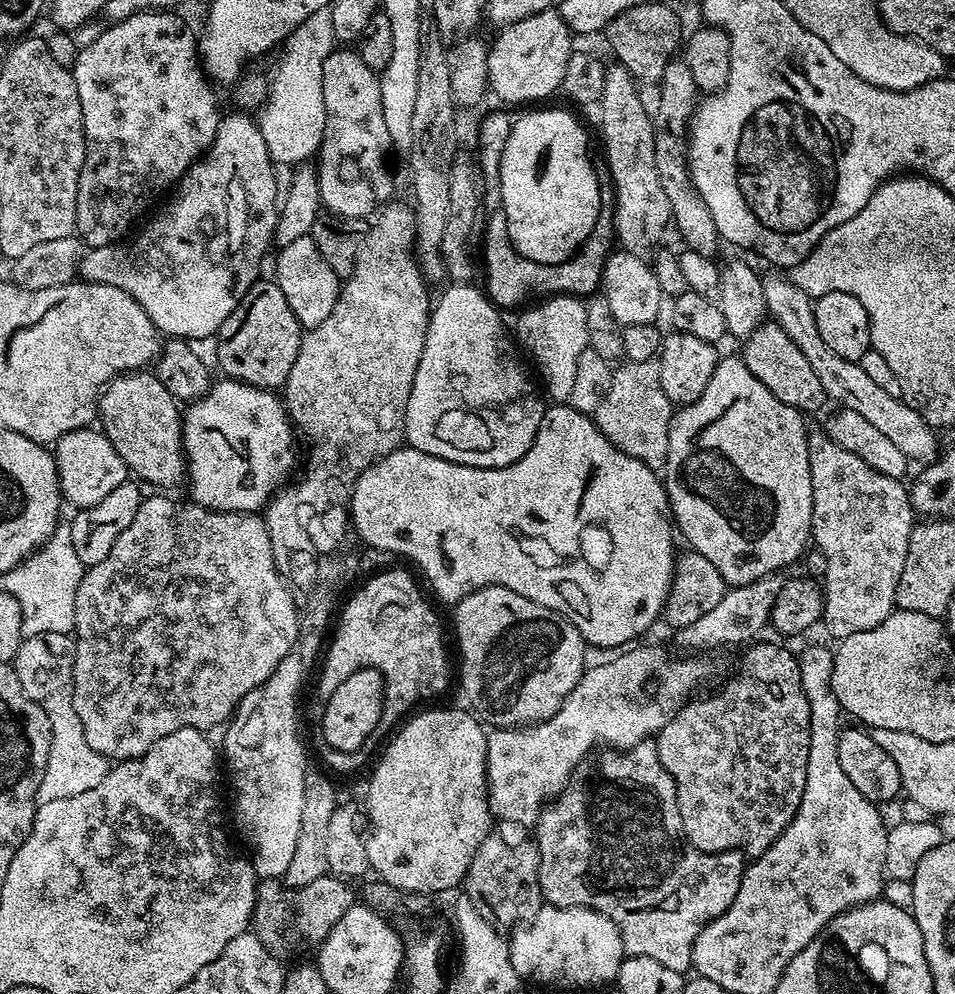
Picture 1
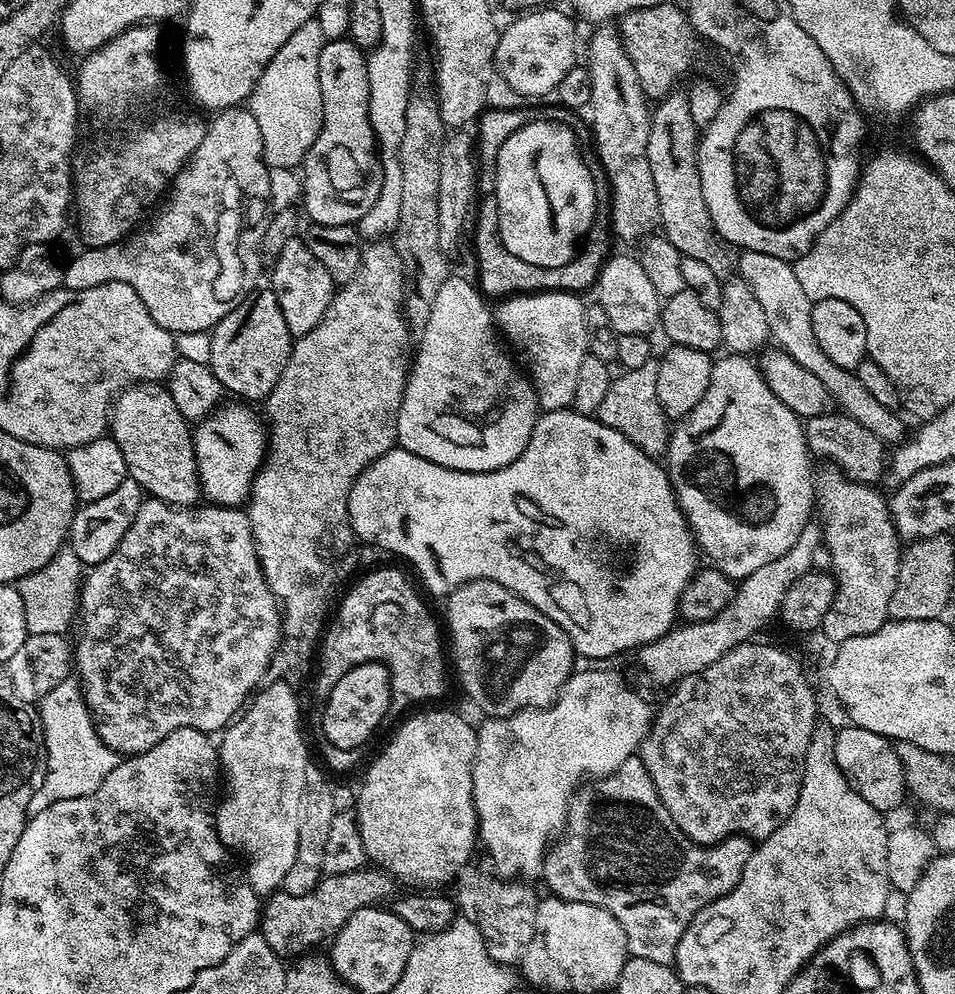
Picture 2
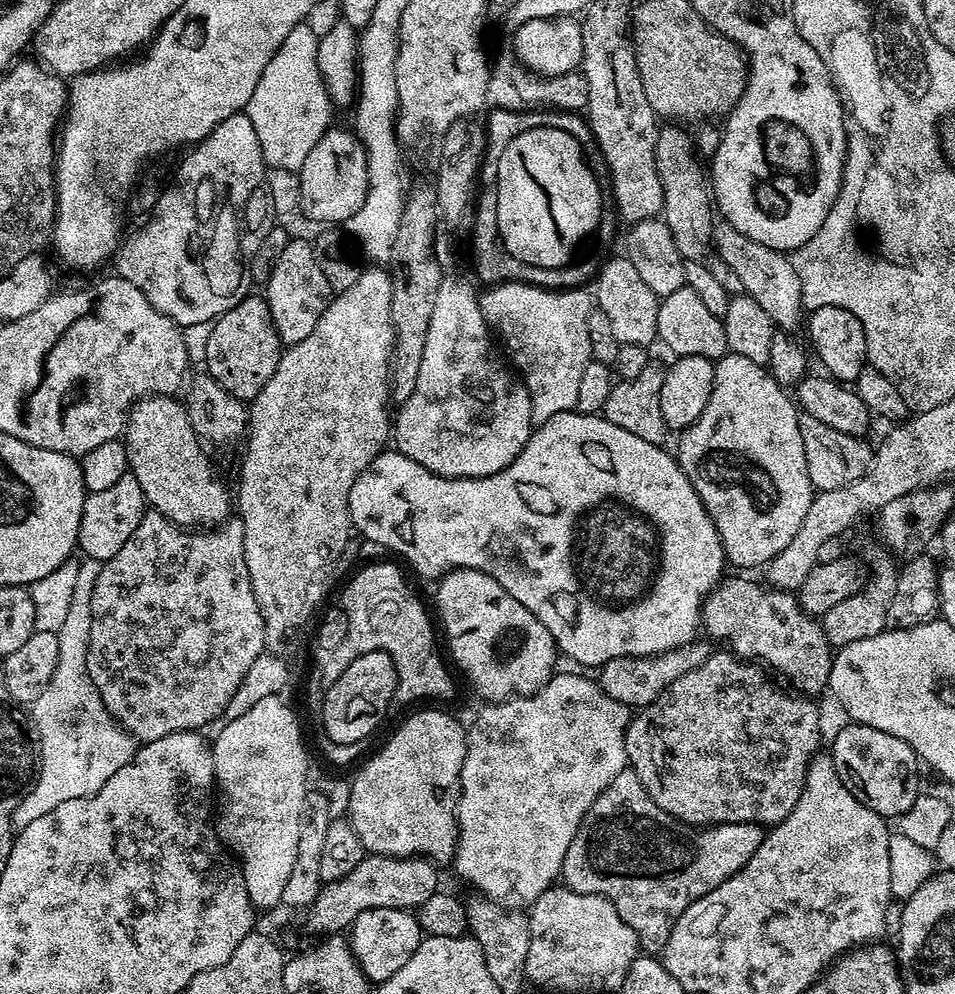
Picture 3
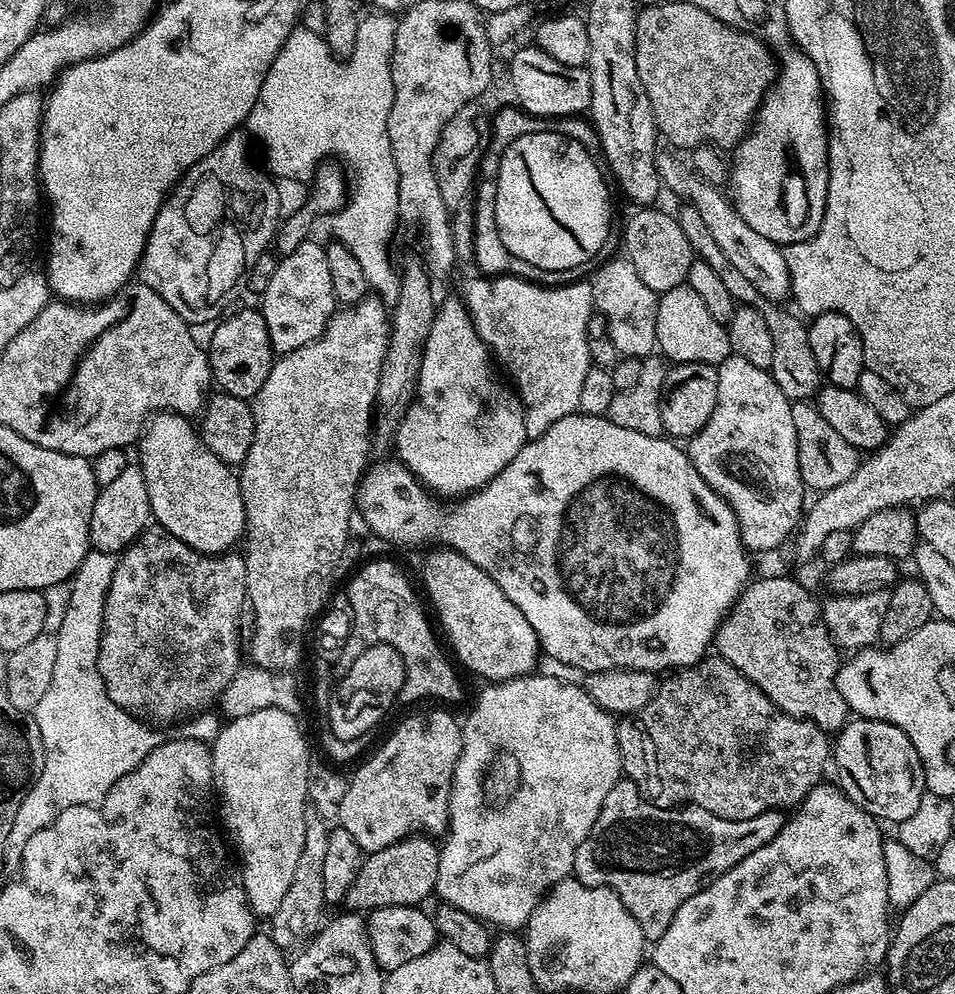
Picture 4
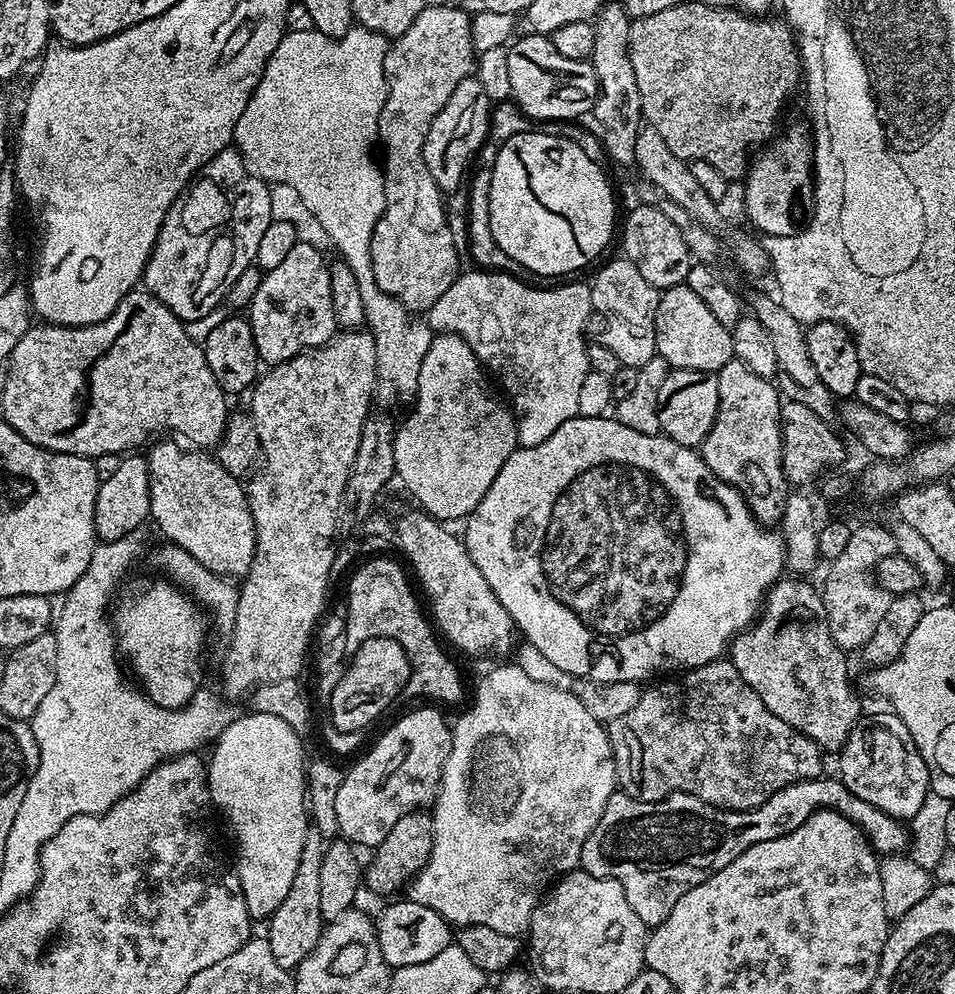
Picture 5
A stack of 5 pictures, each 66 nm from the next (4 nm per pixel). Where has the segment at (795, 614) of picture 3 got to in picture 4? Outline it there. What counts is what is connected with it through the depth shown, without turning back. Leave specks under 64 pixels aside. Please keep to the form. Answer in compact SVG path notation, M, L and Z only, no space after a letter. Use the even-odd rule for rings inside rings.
M788 576L755 580L745 584L718 626L715 651L786 714L814 722L829 734L839 732L850 713L836 689L842 656L828 632L821 601Z

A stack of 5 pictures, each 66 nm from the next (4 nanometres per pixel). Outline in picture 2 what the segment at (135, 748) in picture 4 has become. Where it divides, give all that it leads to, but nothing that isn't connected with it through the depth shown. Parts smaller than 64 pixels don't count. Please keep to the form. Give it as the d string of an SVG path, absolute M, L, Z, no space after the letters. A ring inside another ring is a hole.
M67 678L58 682L54 690L40 699L38 705L40 729L42 732L56 732L56 748L64 748L64 797L86 796L96 790L114 770L118 763L118 754L110 750L102 742L102 738L96 732L96 727L92 724L91 719L83 715L76 716L72 708L67 708L64 704L83 705L84 695L80 693L79 683L75 679ZM52 704L56 704L52 708ZM84 719L84 720L83 720Z

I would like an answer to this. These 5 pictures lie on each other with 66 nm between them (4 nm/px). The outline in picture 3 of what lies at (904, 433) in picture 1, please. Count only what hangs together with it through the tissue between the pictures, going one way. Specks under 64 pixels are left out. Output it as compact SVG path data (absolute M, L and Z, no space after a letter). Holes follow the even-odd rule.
M716 222L712 225L712 242L716 246L715 255L726 264L727 271L733 271L742 281L744 292L770 314L777 329L789 334L795 333L795 328L802 324L806 309L802 302L802 290L798 282L798 274L794 270L791 259L778 250L770 250L770 246L762 246L762 242L754 242L754 238L746 238L739 230L734 230L726 222Z

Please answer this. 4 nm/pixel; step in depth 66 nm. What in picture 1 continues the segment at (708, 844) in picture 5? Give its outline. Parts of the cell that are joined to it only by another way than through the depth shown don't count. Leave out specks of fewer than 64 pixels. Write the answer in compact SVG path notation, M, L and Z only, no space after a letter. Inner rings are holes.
M651 739L643 740L633 748L600 750L591 758L581 760L580 765L569 776L564 789L555 797L554 803L541 811L534 831L536 831L534 842L540 850L540 894L551 907L589 908L602 913L606 918L610 918L610 922L614 922L614 926L618 926L624 950L628 956L658 958L658 962L662 962L662 966L670 966L670 970L678 970L682 974L687 973L691 967L692 944L696 941L696 935L704 929L709 920L721 916L730 906L730 902L734 902L734 898L738 894L740 879L744 877L746 867L745 853L737 851L703 852L690 843L684 834L682 818L678 810L674 778L670 778L670 774L662 766L658 750Z

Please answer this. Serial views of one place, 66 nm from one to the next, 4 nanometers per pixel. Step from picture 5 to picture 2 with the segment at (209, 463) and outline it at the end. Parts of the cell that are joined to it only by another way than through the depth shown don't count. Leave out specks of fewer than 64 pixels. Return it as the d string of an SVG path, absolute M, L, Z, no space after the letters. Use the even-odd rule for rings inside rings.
M163 383L134 384L124 389L110 409L110 435L126 458L129 477L151 499L177 506L192 506L201 499L190 424L178 414L178 406Z

